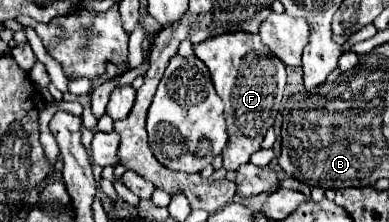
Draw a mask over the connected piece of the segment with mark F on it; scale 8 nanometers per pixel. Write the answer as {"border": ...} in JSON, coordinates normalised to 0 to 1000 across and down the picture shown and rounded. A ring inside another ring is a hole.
{"border":[[[576,149],[524,194],[499,203],[504,257],[540,311],[555,419],[576,455],[576,527],[586,563],[586,653],[571,680],[576,752],[607,770],[638,734],[648,689],[674,662],[689,572],[704,563],[725,473],[725,410],[735,383],[735,293],[704,257],[663,158]]]}

